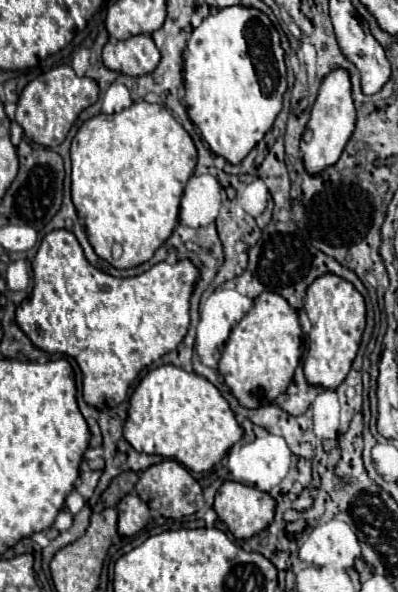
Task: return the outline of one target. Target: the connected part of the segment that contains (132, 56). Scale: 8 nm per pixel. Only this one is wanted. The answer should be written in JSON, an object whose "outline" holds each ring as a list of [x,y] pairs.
{"outline":[[[149,34],[131,36],[127,40],[107,42],[103,48],[103,64],[109,70],[127,74],[127,76],[143,76],[157,68],[161,54]]]}

